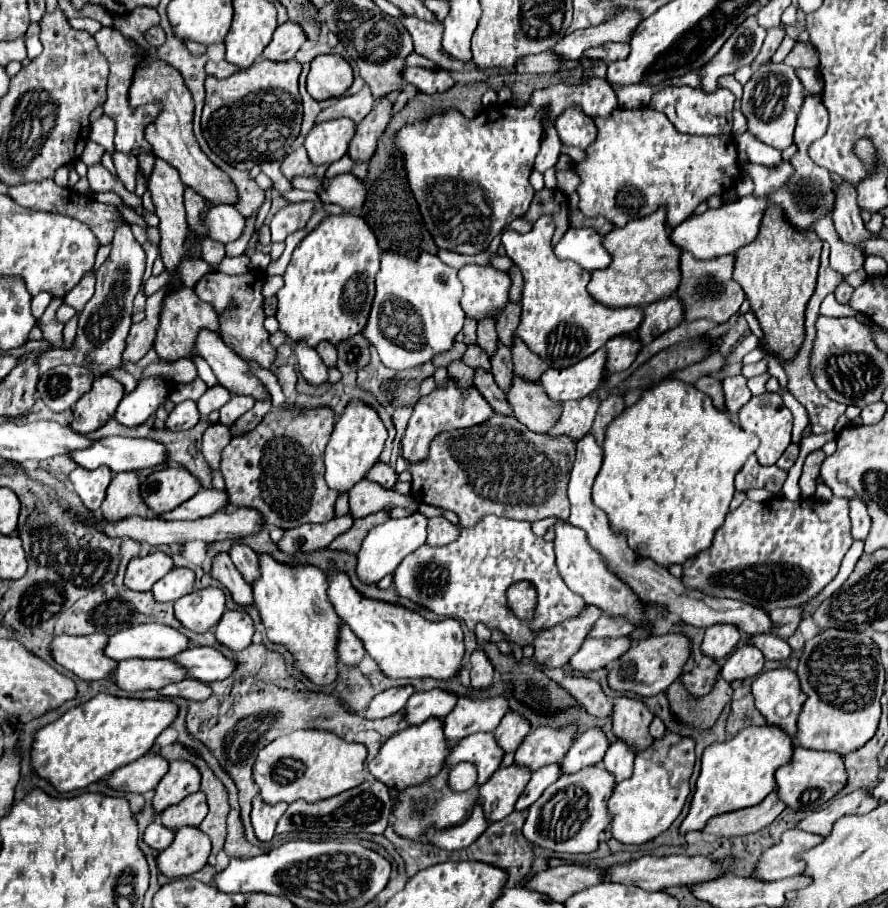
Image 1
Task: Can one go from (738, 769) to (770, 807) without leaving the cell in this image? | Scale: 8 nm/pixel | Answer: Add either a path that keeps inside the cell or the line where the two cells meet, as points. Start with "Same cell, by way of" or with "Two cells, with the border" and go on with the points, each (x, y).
Two cells, with the border (703, 833), (703, 828), (706, 828), (709, 820), (712, 820), (714, 817), (759, 805), (772, 791), (777, 790)

